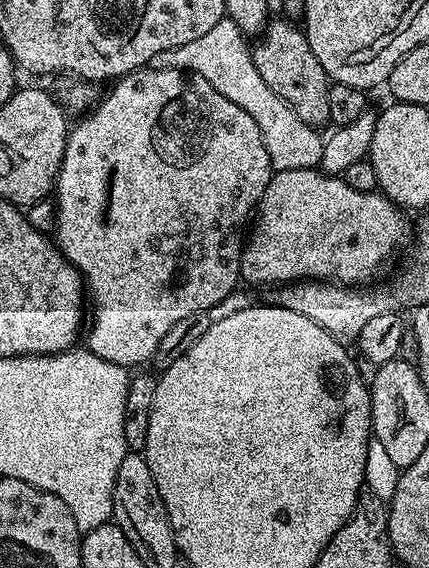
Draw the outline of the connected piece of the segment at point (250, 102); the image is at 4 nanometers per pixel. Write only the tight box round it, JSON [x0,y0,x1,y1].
[148,18,325,172]

